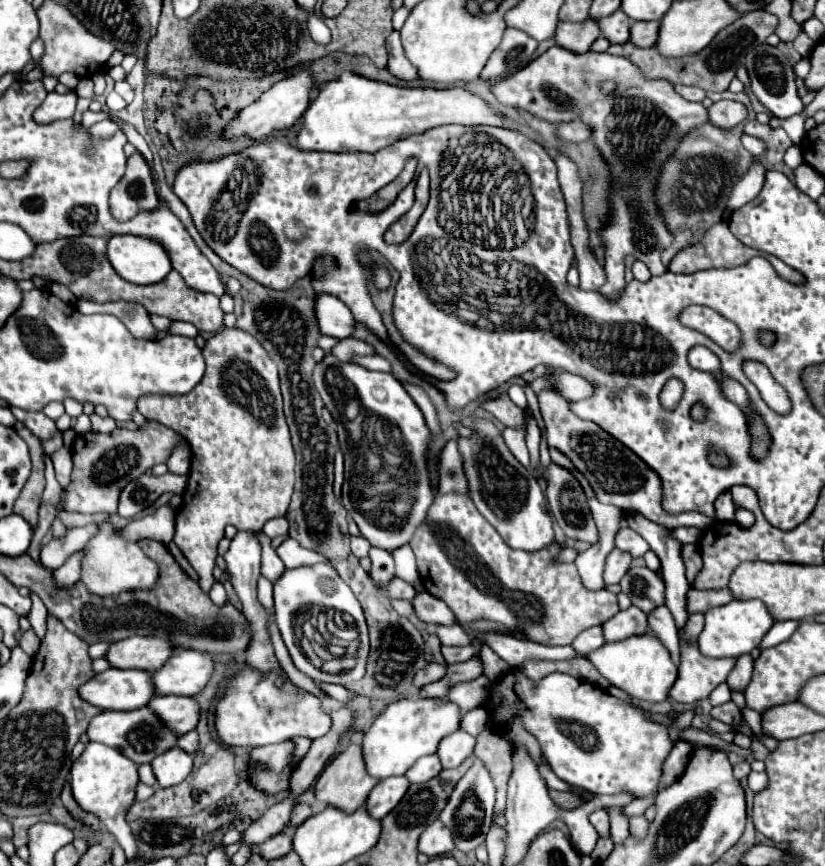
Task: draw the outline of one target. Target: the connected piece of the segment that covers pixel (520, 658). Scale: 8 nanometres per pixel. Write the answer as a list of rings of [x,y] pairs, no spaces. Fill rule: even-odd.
[[[485,633],[483,635],[485,645],[489,645],[503,661],[507,661],[511,667],[519,667],[525,659],[538,660],[567,660],[577,657],[577,651],[570,645],[549,646],[531,643],[531,641],[519,641],[507,633]]]

